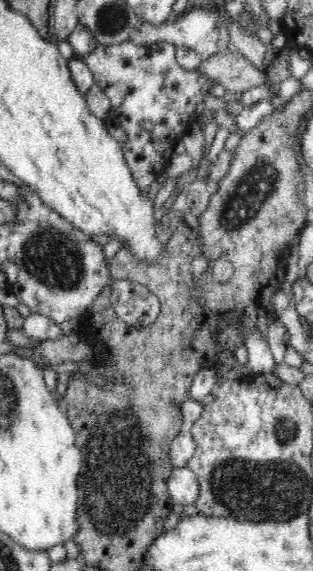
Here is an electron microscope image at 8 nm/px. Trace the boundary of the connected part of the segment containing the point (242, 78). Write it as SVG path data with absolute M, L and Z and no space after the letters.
M232 48L203 59L197 69L211 82L221 83L231 94L264 87L268 77L265 70L253 67L245 55Z

